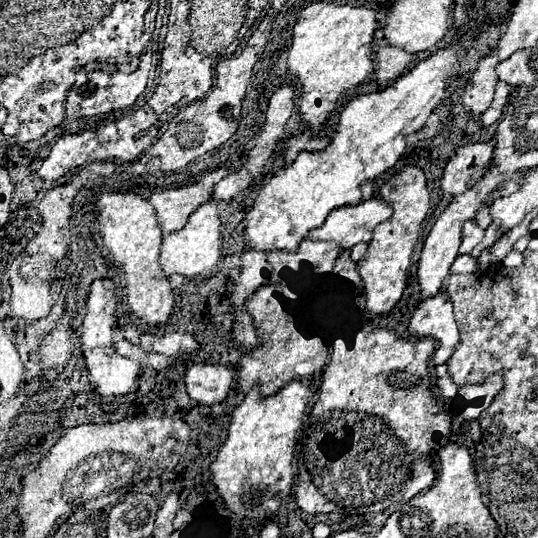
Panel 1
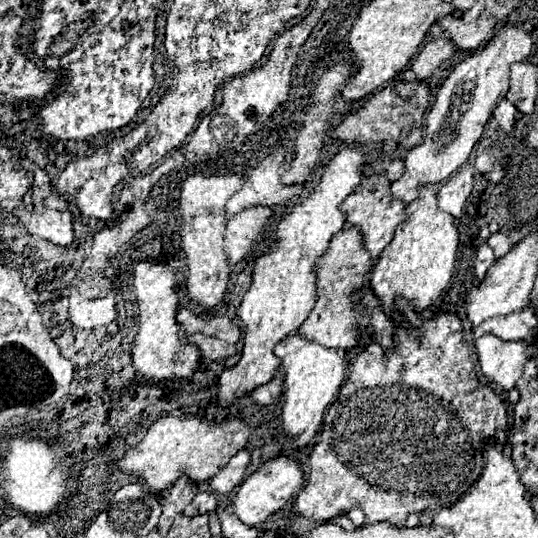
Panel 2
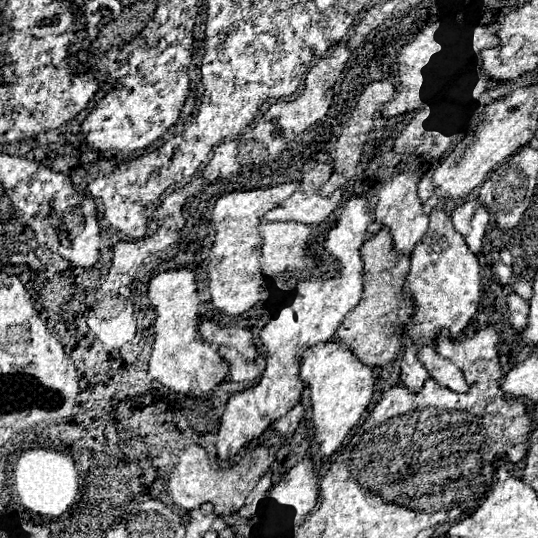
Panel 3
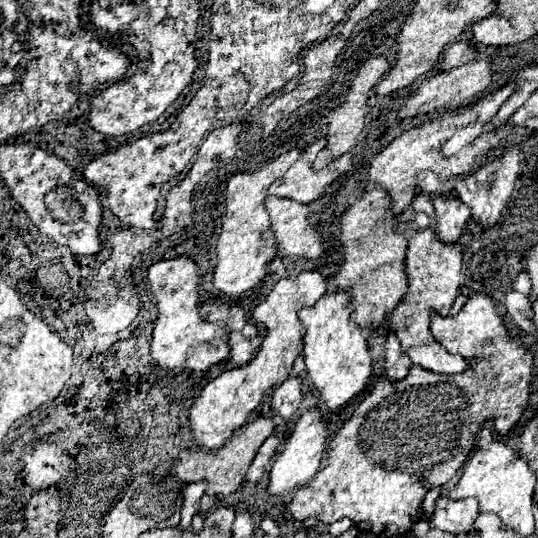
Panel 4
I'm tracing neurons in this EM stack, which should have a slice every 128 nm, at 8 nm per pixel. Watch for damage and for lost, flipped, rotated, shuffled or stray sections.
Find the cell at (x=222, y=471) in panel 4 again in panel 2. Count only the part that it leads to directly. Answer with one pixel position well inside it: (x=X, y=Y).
(x=171, y=447)

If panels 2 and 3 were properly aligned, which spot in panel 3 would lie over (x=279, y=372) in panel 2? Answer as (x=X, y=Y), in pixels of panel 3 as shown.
(x=291, y=399)

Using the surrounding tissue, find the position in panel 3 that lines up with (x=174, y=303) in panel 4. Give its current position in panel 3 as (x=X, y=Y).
(x=187, y=314)

